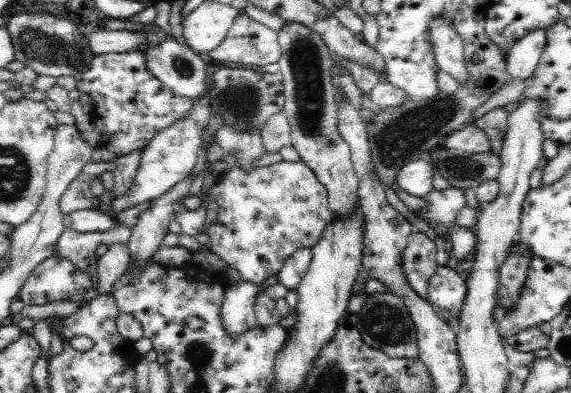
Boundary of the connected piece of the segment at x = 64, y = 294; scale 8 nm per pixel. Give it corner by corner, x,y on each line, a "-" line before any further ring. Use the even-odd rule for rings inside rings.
52,256
35,267
20,287
19,296
24,305
45,305
71,297
77,287
89,287
87,297
91,296
94,277
81,271
69,260

